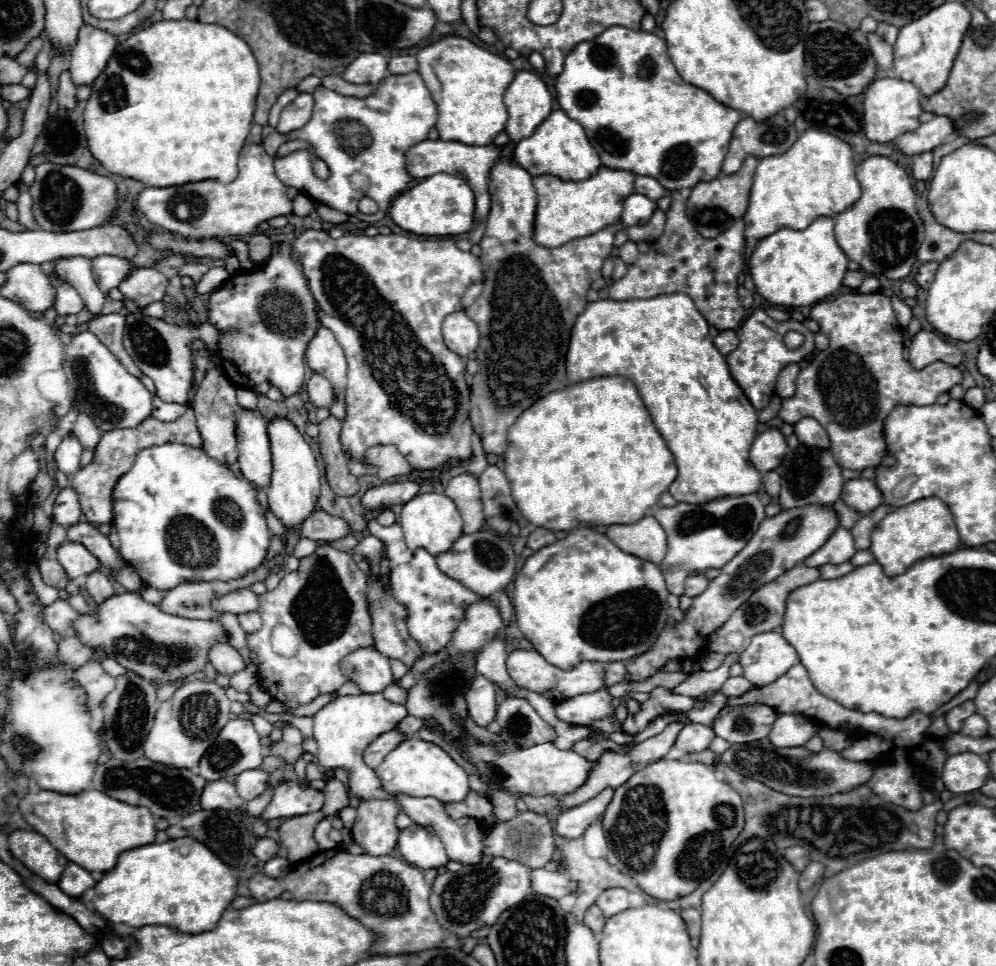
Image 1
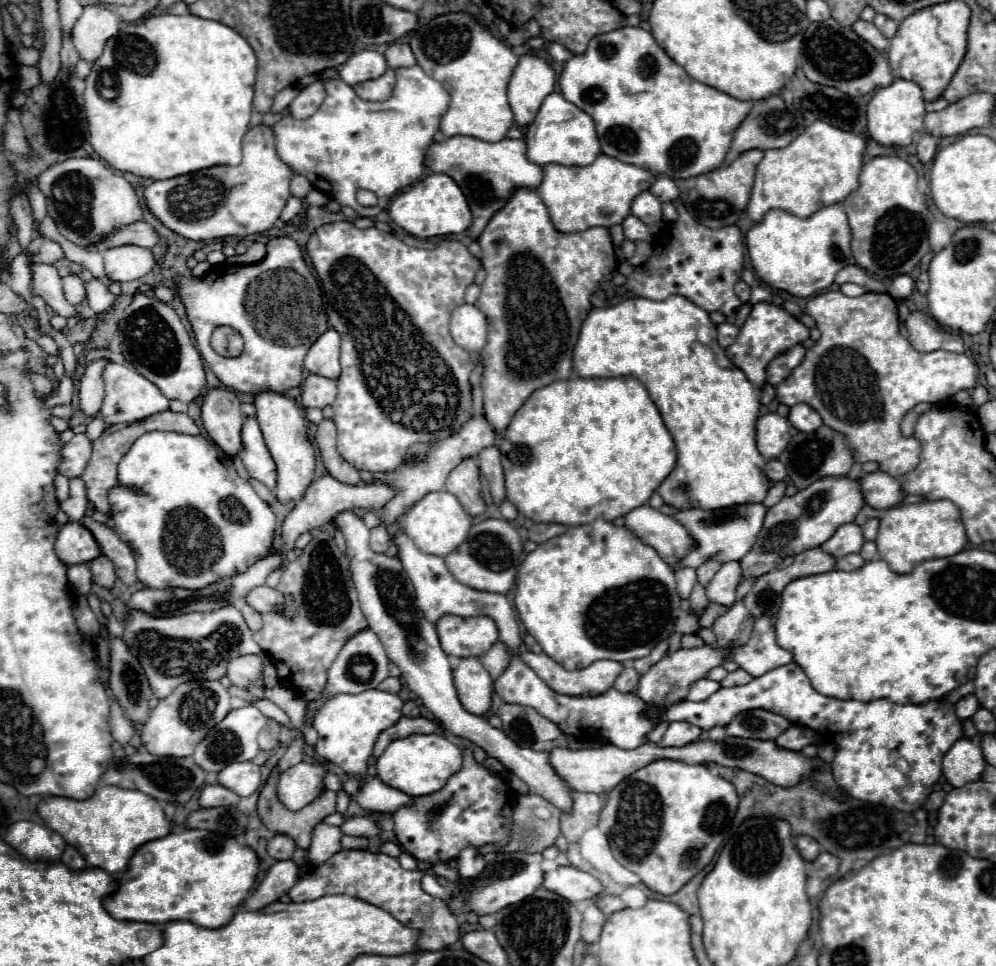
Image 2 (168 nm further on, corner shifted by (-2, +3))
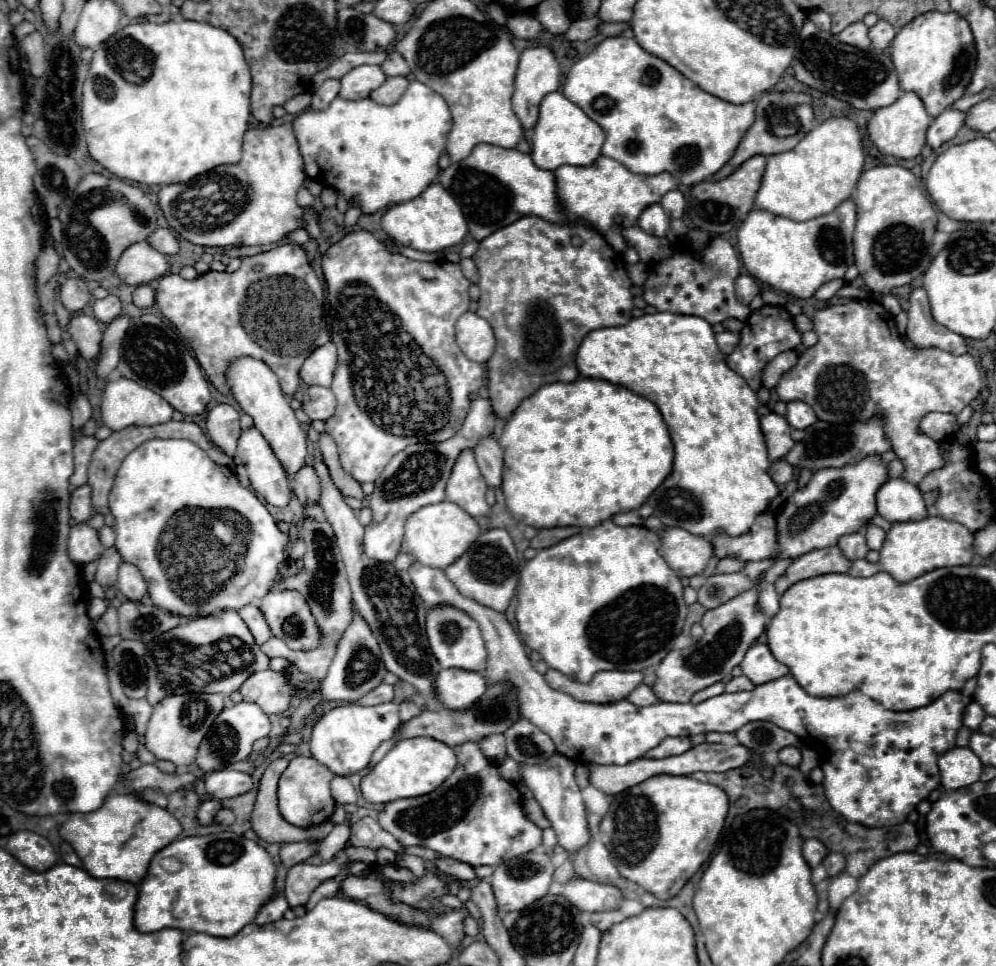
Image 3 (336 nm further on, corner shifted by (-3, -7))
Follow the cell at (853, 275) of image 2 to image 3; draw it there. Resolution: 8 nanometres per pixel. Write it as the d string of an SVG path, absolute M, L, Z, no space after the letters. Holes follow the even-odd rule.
M833 279L833 281L829 281L829 283L825 283L817 293L815 293L815 297L817 299L823 299L823 301L827 301L827 299L831 299L841 287L845 285L845 281L843 279Z

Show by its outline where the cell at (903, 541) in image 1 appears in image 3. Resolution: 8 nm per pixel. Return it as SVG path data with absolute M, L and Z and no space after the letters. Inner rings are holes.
M925 517L921 521L893 523L893 527L887 531L879 555L881 555L879 559L881 569L889 573L895 581L907 583L923 573L929 573L931 569L969 565L973 559L973 535L965 525L943 517Z

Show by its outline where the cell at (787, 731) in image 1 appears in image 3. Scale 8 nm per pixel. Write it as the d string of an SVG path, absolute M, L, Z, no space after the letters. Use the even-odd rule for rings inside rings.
M787 747L787 749L781 749L779 753L779 761L783 763L783 765L791 765L791 767L795 767L795 765L799 765L801 763L801 749L799 747Z

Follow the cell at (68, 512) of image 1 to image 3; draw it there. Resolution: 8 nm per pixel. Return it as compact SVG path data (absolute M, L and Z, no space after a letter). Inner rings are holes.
M89 485L77 487L77 489L71 493L69 513L71 513L71 517L73 517L77 523L79 523L79 521L87 521L87 519L93 515L93 509L91 509L91 487L89 487Z

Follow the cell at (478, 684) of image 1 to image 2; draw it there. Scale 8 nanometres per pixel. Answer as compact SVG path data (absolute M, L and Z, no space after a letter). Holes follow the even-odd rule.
M476 657L460 659L454 669L454 685L462 707L474 715L482 715L490 709L492 677Z

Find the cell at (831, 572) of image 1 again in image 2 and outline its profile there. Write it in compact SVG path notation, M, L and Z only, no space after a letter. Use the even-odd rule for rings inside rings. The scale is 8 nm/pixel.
M852 553L852 555L844 555L836 561L836 569L842 569L842 571L854 571L854 569L860 569L866 561L858 555L858 553Z

